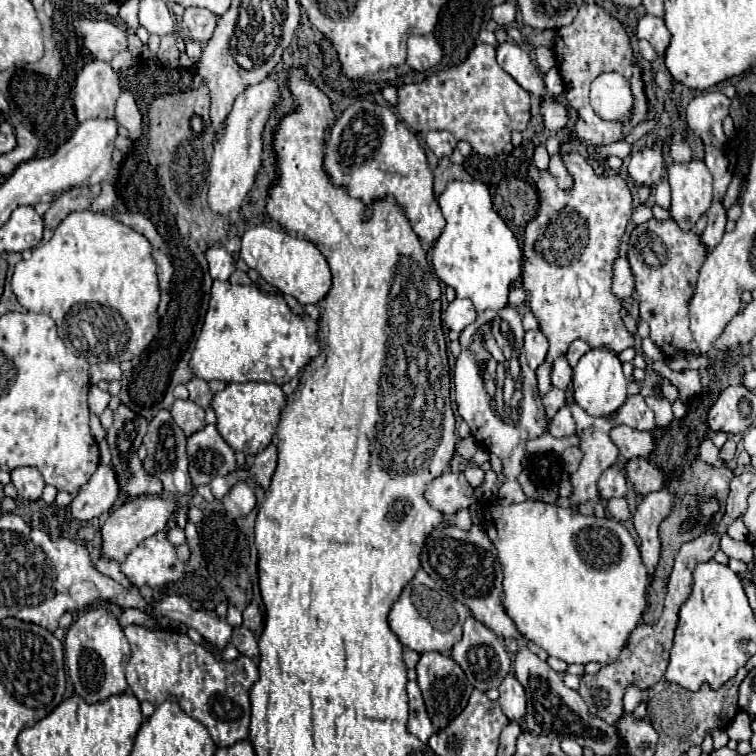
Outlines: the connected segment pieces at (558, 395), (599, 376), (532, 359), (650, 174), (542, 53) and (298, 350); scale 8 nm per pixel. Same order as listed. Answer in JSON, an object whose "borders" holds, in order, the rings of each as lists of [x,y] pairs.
{"borders":[[[[553,387],[541,401],[543,401],[543,407],[545,407],[547,419],[553,419],[553,415],[565,405],[565,391]]],[[[609,347],[589,349],[573,369],[571,383],[573,383],[575,403],[593,417],[607,417],[615,413],[625,403],[627,397],[627,379],[623,377],[619,355],[609,351]]],[[[539,329],[525,333],[525,355],[531,369],[537,369],[545,361],[547,349],[549,349],[547,337]]],[[[649,147],[643,151],[635,151],[629,157],[629,177],[631,181],[647,187],[655,187],[657,181],[665,173],[665,159],[659,147]]],[[[540,47],[535,49],[536,61],[539,70],[542,73],[547,73],[551,68],[555,66],[556,59],[553,51],[548,48]]],[[[215,281],[205,323],[193,349],[189,367],[195,377],[205,381],[259,381],[281,385],[295,377],[317,355],[317,323],[307,315],[295,315],[281,295],[263,295],[255,285]]]]}

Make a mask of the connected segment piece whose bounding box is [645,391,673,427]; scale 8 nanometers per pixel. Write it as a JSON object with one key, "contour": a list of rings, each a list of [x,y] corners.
{"contour":[[[655,391],[653,395],[645,397],[647,405],[651,407],[651,411],[655,413],[655,421],[659,427],[667,427],[673,419],[673,411],[671,411],[671,403],[669,401],[661,401],[661,391]]]}

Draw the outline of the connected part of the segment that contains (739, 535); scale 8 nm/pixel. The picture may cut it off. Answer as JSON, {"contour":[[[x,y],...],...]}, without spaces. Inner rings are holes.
{"contour":[[[737,519],[729,529],[727,529],[727,535],[733,537],[735,541],[745,541],[747,539],[747,527],[741,519]]]}

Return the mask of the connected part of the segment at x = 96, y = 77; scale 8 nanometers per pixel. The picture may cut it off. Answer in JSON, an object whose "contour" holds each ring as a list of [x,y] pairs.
{"contour":[[[91,61],[83,67],[75,83],[75,115],[79,123],[85,119],[109,119],[115,113],[115,103],[121,93],[119,75],[109,63]]]}

